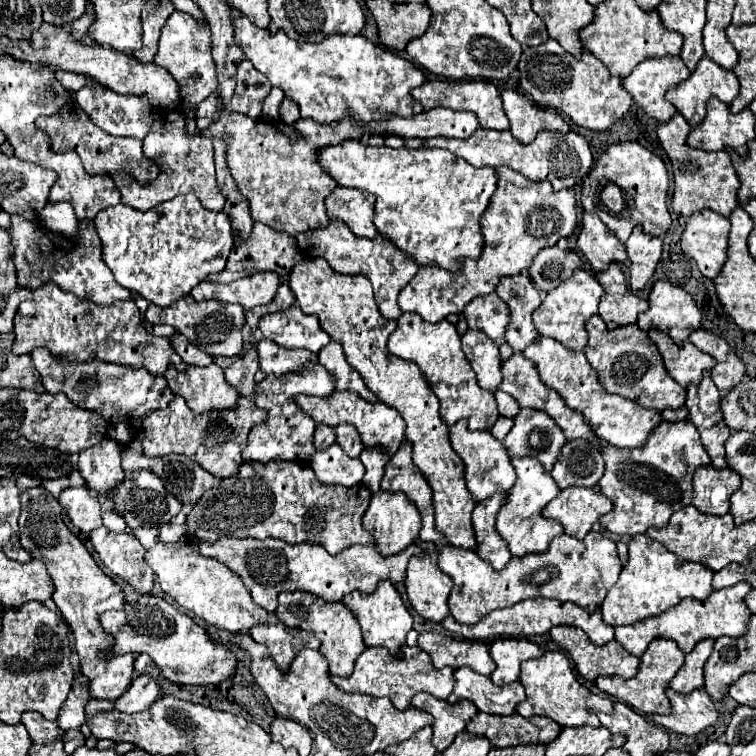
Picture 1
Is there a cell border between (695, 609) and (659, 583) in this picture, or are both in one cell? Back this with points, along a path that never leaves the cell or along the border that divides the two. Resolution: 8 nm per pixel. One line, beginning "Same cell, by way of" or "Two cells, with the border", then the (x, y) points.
Two cells, with the border (615, 627), (635, 624), (649, 617), (662, 615), (666, 610), (673, 608), (685, 599), (706, 600), (713, 591)

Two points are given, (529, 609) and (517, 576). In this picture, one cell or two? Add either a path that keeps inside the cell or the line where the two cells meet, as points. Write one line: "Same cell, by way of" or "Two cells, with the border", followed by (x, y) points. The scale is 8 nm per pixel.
Two cells, with the border (477, 624), (490, 612), (514, 607), (524, 600), (531, 599), (551, 598), (564, 602), (570, 601), (576, 604), (576, 606), (584, 608), (584, 610)

